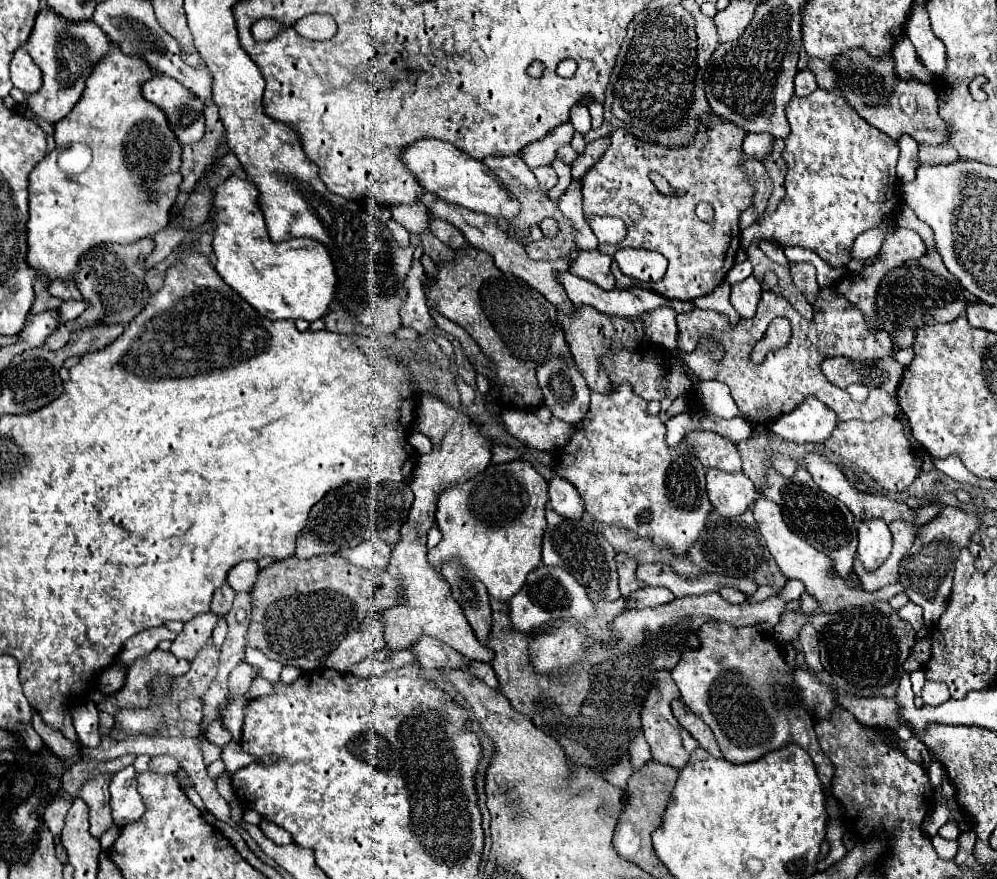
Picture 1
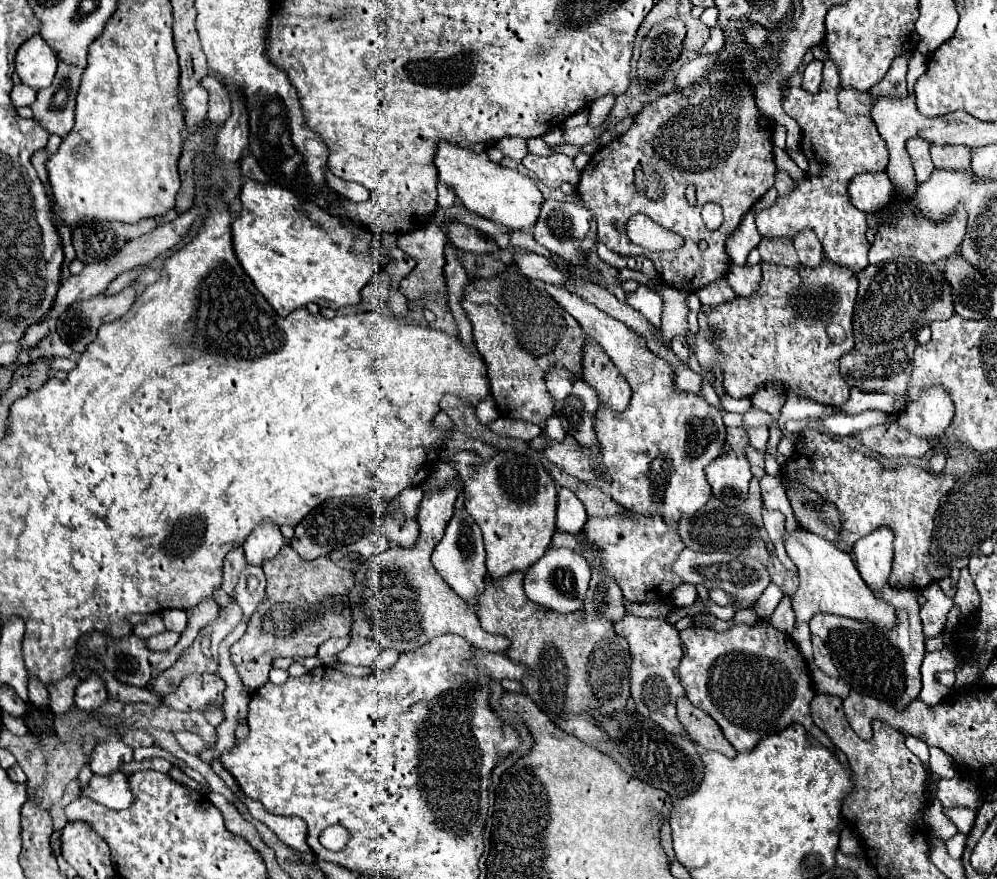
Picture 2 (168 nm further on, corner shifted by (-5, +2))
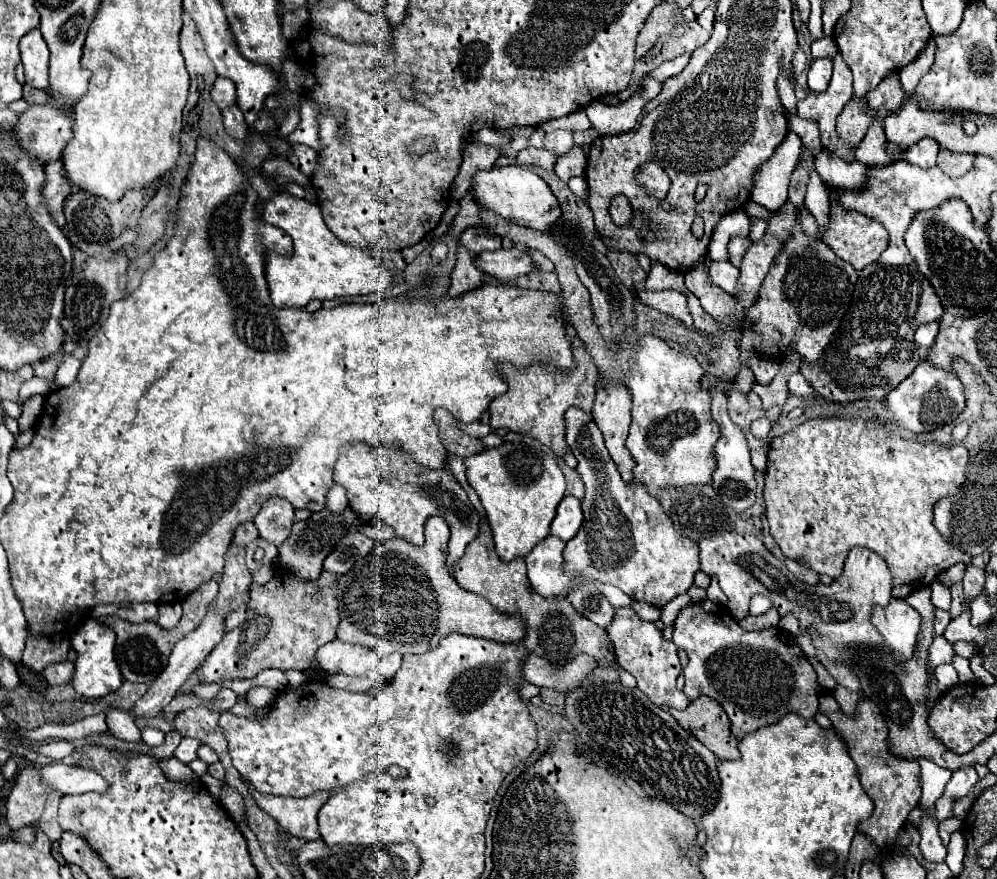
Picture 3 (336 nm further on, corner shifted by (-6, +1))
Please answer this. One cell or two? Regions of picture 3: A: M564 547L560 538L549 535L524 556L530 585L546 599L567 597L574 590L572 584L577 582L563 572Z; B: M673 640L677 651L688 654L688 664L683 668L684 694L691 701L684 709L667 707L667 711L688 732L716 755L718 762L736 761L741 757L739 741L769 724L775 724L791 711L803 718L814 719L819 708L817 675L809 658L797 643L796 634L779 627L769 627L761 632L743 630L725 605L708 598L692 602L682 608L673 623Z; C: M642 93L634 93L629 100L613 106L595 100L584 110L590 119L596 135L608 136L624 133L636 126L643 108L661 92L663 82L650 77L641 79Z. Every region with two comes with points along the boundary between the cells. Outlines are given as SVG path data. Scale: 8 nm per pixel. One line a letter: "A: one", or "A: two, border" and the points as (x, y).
A: one
B: two, border (691, 701), (695, 697), (704, 694), (715, 699), (727, 715), (731, 732), (739, 740)
C: one

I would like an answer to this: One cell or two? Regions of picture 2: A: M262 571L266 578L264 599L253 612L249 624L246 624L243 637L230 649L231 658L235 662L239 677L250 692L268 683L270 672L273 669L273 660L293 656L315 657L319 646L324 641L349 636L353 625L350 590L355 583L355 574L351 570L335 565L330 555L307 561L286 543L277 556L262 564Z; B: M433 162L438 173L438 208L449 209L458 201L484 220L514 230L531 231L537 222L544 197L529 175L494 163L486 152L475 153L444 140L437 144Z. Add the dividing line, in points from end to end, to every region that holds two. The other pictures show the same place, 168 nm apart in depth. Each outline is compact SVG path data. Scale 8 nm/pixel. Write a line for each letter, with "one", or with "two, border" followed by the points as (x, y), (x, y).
A: one
B: two, border (438, 183), (443, 182), (448, 186), (454, 192), (457, 200)

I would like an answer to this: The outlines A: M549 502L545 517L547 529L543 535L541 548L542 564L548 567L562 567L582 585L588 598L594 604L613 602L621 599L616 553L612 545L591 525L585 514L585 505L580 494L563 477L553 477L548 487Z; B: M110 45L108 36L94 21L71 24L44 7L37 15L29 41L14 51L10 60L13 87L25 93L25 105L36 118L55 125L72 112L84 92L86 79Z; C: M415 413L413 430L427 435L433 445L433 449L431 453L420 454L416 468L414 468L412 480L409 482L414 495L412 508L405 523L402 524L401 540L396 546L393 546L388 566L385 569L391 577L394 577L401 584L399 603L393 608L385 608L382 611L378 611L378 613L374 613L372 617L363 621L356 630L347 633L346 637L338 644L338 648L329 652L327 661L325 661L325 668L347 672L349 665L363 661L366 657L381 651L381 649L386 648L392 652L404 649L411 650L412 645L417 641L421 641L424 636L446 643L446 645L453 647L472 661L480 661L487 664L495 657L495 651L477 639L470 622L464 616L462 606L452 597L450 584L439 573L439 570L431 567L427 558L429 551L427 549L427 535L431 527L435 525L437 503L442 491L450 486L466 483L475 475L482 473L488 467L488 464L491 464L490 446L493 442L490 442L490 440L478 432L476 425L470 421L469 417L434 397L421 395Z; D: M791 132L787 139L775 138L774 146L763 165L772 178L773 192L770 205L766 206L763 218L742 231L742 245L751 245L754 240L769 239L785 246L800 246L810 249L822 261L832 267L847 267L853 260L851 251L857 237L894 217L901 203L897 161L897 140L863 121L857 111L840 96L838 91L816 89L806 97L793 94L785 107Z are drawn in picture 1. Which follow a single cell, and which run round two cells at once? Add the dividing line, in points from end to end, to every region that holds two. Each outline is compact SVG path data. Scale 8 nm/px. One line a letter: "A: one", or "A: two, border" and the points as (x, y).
A: two, border (548, 506), (570, 519), (578, 519), (585, 515)
B: two, border (24, 46), (42, 73), (41, 85), (34, 92), (26, 96)
C: two, border (372, 616), (376, 617), (382, 624), (383, 641), (386, 647)
D: two, border (785, 140), (782, 153), (787, 166), (783, 181), (784, 194), (775, 208), (764, 216)

